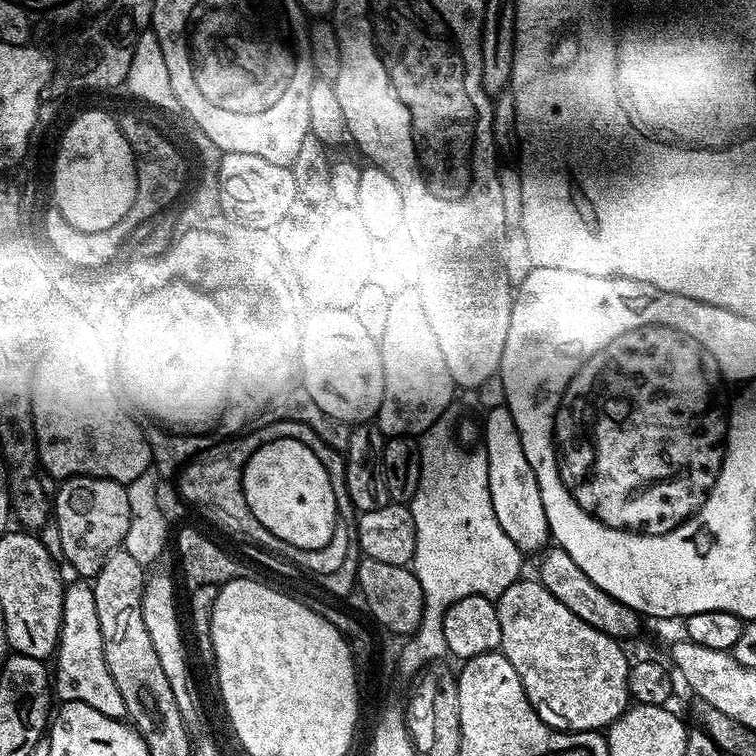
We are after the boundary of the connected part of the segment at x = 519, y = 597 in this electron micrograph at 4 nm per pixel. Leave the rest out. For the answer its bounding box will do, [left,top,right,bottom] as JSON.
[495,578,630,734]

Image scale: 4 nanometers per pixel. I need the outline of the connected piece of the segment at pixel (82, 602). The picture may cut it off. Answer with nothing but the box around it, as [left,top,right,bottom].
[54,578,122,717]

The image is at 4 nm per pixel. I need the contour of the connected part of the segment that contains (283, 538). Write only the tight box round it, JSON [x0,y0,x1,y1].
[243,439,338,551]

